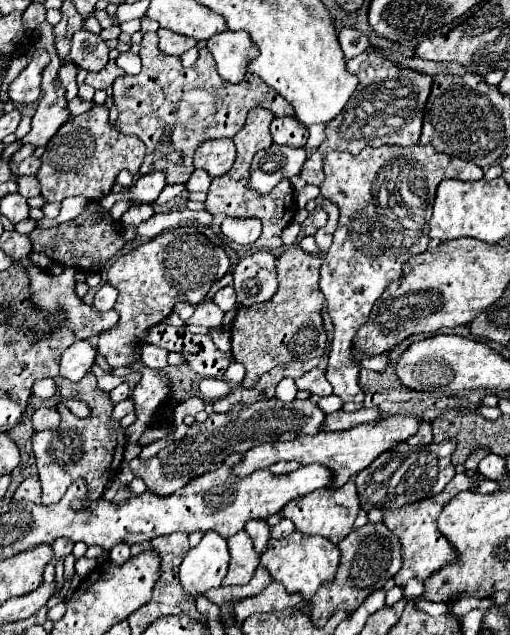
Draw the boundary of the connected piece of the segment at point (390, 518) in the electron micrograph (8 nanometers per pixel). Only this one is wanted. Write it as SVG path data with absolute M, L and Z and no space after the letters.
M457 473L441 493L437 493L429 499L423 499L419 503L411 503L411 505L399 507L399 509L383 509L383 523L399 537L401 551L403 551L403 565L401 565L399 573L393 577L397 585L405 587L405 583L413 577L419 581L425 581L431 573L435 573L445 563L455 561L453 547L437 529L437 515L449 503L451 497L455 497L459 491L465 491L465 489L475 489L475 487L465 477L465 473Z

